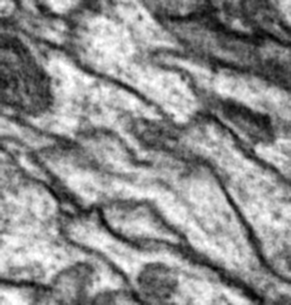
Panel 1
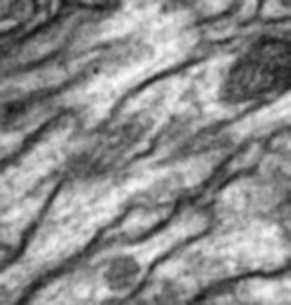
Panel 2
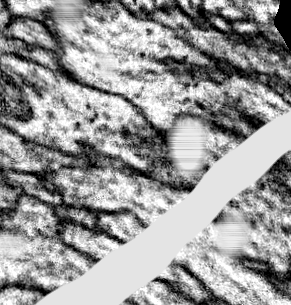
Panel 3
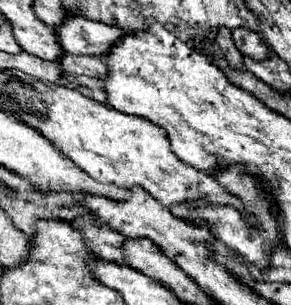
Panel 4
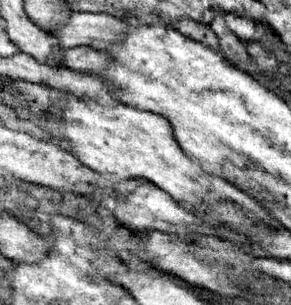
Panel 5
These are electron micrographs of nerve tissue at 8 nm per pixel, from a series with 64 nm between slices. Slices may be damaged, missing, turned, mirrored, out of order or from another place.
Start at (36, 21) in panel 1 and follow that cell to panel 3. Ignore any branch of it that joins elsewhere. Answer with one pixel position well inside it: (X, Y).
(34, 32)

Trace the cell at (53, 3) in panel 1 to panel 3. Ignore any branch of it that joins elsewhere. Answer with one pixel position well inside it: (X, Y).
(23, 0)

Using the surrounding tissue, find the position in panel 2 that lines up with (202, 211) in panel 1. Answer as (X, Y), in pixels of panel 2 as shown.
(81, 208)

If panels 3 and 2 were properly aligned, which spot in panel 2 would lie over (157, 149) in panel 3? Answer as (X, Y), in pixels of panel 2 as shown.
(96, 152)

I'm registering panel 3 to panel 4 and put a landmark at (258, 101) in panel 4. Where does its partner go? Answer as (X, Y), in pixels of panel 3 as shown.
(229, 62)

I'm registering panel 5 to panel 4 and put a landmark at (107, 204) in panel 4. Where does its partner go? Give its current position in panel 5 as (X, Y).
(109, 196)

